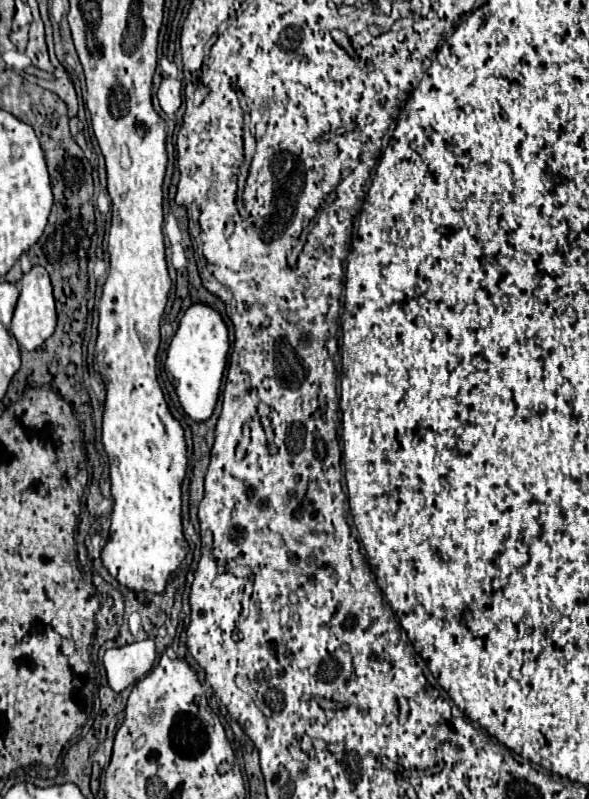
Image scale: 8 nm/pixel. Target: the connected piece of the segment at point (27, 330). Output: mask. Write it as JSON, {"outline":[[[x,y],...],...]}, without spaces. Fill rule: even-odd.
{"outline":[[[33,266],[31,272],[23,274],[21,278],[21,296],[13,314],[11,332],[23,350],[33,352],[55,332],[55,326],[57,326],[57,312],[55,312],[55,300],[53,300],[49,274],[43,266]]]}

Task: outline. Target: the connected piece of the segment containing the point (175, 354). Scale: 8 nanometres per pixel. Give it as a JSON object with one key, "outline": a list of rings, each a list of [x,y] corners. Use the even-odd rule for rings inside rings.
{"outline":[[[193,302],[185,310],[179,328],[169,344],[165,368],[179,394],[183,410],[197,422],[207,420],[213,414],[213,408],[219,398],[221,378],[227,364],[227,352],[229,352],[229,334],[223,316],[207,302]]]}

